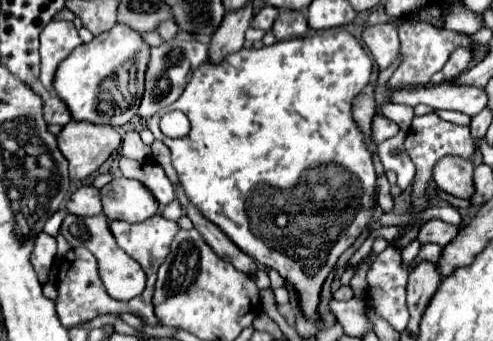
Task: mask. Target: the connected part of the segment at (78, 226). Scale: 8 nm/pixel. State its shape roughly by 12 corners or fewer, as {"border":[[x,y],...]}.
{"border":[[68,215],[60,233],[96,255],[116,299],[144,291],[142,267],[116,245],[104,215]]}

